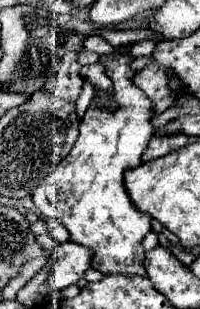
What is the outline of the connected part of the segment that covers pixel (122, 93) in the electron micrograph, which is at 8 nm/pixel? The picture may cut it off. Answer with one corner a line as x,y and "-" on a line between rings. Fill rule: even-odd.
120,52
100,60
114,82
110,100
114,98
120,102
120,108
116,112
92,106
88,108
80,120
80,136
70,154
60,160
54,172
34,190
32,200
44,216
62,222
62,226
70,232
72,242
92,250
94,270
102,274
146,276
146,252
142,248
142,240
152,230
152,224
150,218
144,218
142,212
134,210
134,204
124,188
124,170
140,164
140,156
154,134
154,126
150,124
154,112
150,98
132,84
132,76
136,72
130,68
130,62
132,58

